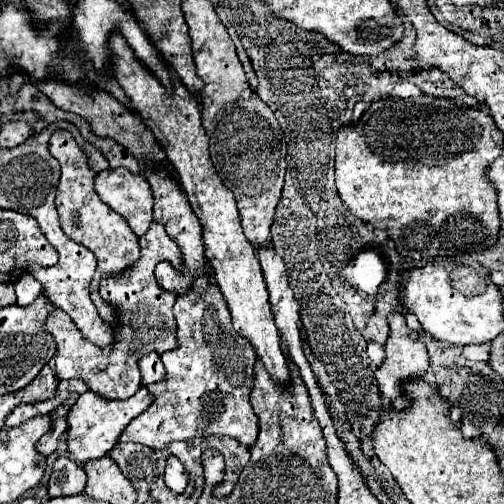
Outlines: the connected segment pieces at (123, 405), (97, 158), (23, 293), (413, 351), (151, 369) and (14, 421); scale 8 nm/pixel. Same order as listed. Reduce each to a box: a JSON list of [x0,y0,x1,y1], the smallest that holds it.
[[67,388,151,464],[85,144,109,172],[13,273,41,306],[377,312,429,412],[137,352,165,386],[5,404,43,428]]

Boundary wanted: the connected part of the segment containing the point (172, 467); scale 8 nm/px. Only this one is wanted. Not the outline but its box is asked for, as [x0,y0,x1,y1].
[165,456,189,493]

